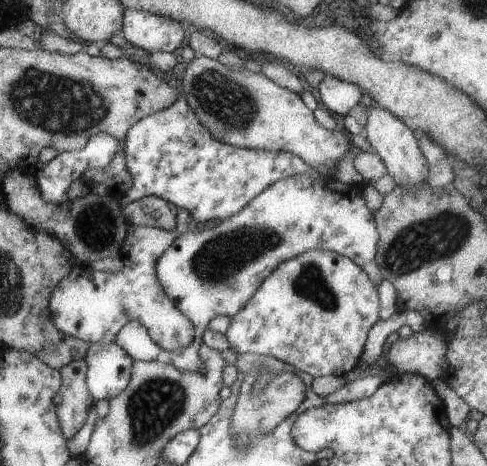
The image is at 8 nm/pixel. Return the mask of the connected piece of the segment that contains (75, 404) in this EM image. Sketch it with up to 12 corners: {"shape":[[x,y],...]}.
{"shape":[[73,360],[58,371],[55,414],[63,438],[83,426],[95,402],[86,364]]}

